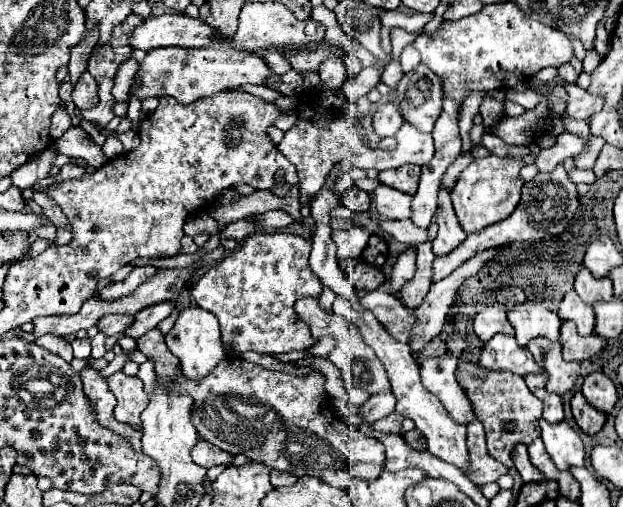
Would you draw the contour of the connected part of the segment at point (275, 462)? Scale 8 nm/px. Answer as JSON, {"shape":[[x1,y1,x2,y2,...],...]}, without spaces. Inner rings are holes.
{"shape":[[158,328,146,332,138,340,138,350,156,362,156,374,162,374,168,380,172,376,172,382,176,382,172,384,172,392,188,394,194,398,192,424,198,434,210,444,216,444,230,454,246,454,250,460,260,460,274,470,290,472,294,476,316,476,332,486,340,486,342,490,348,488,346,474,354,478,376,480,384,470,384,446,376,438,362,434,360,430,352,428,350,424,332,414,328,406,328,392,324,386,326,376,320,370,312,370,306,376,294,376,288,372,272,372,262,366,228,356,204,380,190,382,182,376,182,372,176,370,176,366,180,364,168,352]]}

